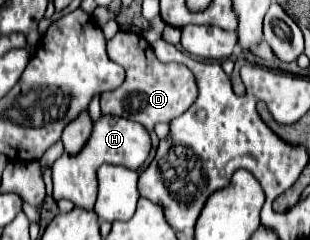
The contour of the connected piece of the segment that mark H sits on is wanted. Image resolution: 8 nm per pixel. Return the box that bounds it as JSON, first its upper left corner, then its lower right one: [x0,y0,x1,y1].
[52,116,150,210]

